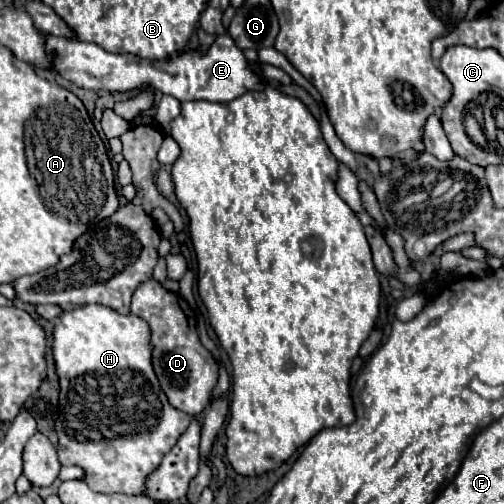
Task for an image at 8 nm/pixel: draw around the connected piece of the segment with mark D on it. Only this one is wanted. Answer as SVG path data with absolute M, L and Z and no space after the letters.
M151 279L133 293L131 301L131 313L139 315L143 321L147 321L151 329L151 361L155 375L161 383L161 389L165 391L169 403L185 411L187 415L199 415L209 407L209 393L217 383L219 367L213 361L211 353L201 345L199 335L195 327L189 323L187 315L181 309L181 299L177 293L167 291L159 281Z

